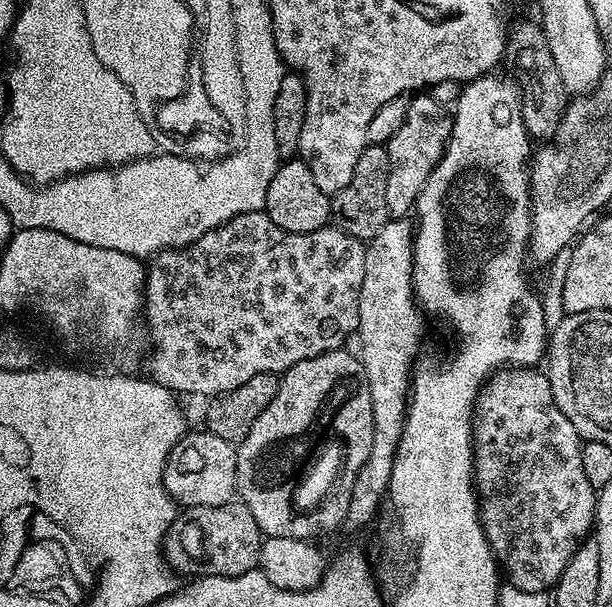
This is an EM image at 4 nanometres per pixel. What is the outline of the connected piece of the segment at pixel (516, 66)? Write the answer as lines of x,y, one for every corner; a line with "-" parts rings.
539,23
513,27
508,34
506,60
507,63
512,63
512,68
516,71
514,80
520,90
522,122
529,137
536,142
551,141
560,129
560,117
564,115
566,107
566,93
558,74
558,66
554,66
554,54
550,54
543,27

